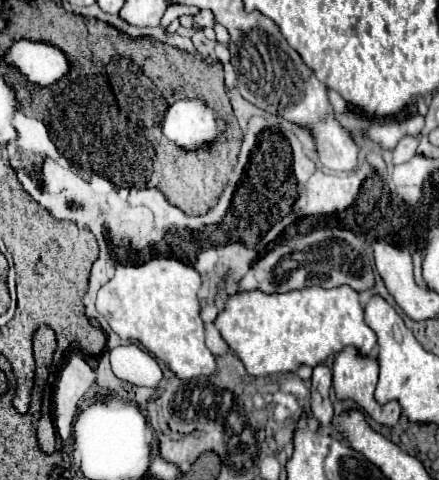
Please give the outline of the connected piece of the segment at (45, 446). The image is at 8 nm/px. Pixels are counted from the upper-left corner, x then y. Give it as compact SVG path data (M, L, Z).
M52 419L38 421L38 443L40 443L40 449L48 455L52 455L56 451L56 433L54 433Z

